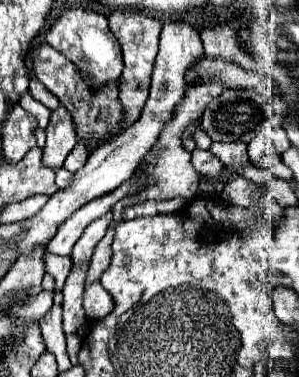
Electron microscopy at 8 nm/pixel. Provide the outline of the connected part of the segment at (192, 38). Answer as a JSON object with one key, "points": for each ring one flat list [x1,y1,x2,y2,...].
{"points":[[165,23,163,25,161,47,159,47,159,55,157,55,153,77,151,77,151,91,149,91,149,99,143,107,140,118,125,129,125,133,121,133,119,137,113,137,111,141,101,145,97,151,93,151,89,155,85,167,75,173,73,183,67,189,61,189,61,191,53,193,49,197,49,201,45,203,45,207,37,215,33,215,29,221,25,221,25,227,29,229,29,233,27,233,25,241,19,243,21,253,29,253,37,243,43,243,45,239,53,237,57,227,75,209,79,209,81,205,85,205,87,201,91,201,99,195,105,195,105,193,117,189,123,181,127,181,127,177,131,177,135,173,141,159,151,151,151,147,157,142,160,132,172,116,173,109,183,99,187,89,187,83,185,83,187,69,197,59,201,59,203,55,205,55,203,53,203,43,201,43,199,33,195,29,191,29,185,23]]}

